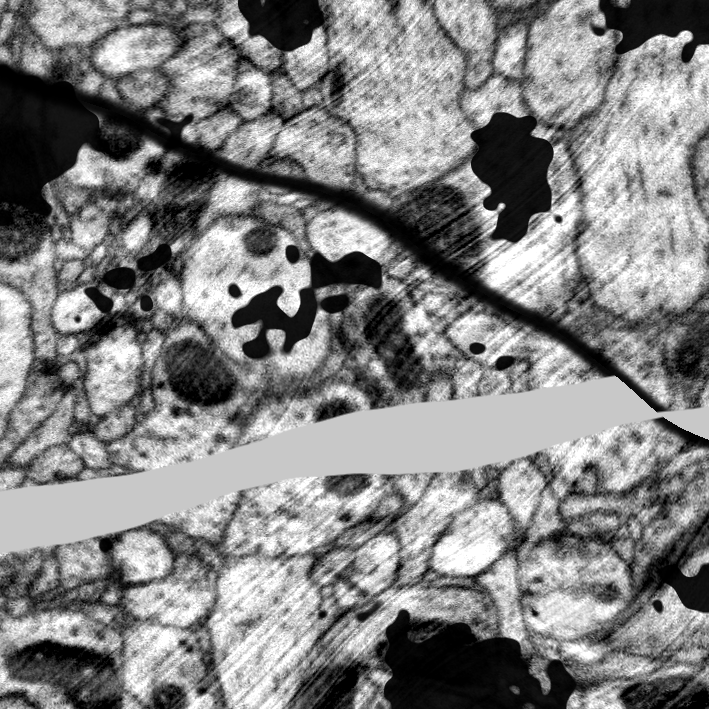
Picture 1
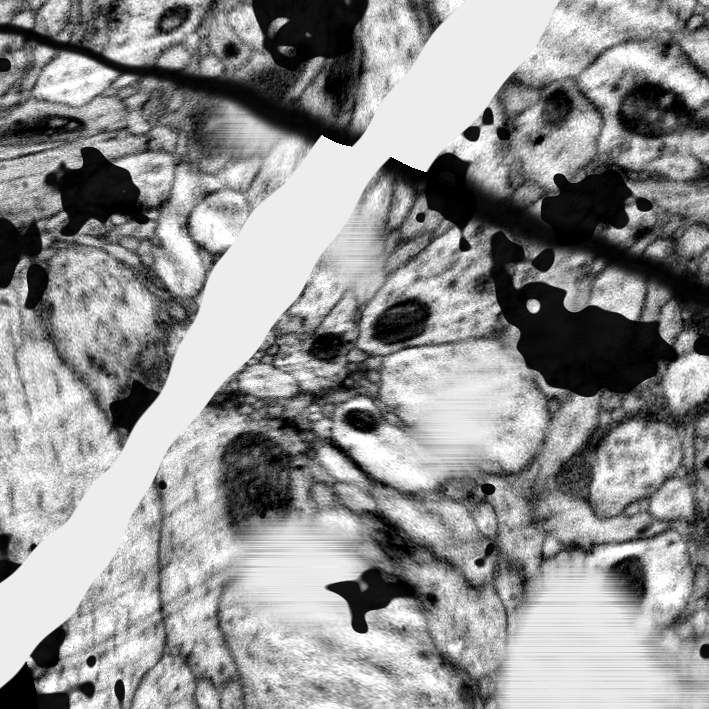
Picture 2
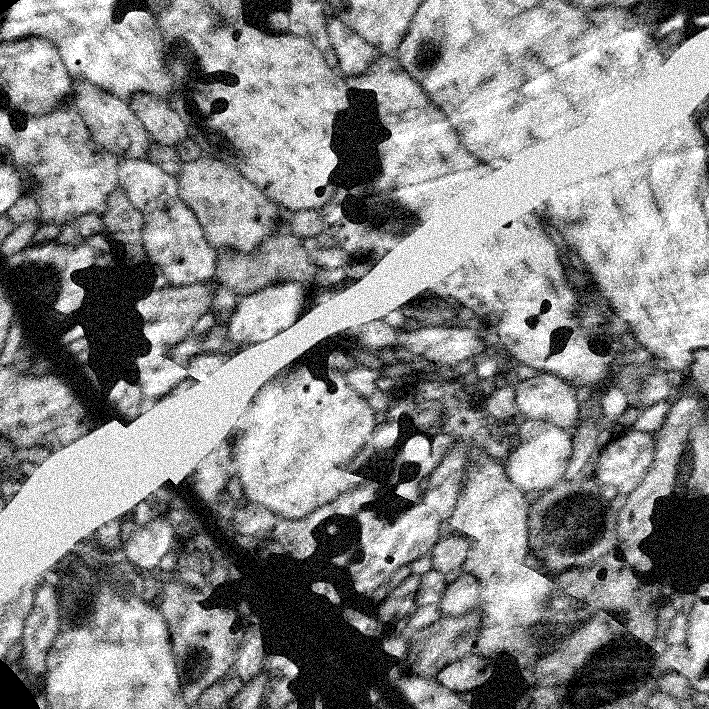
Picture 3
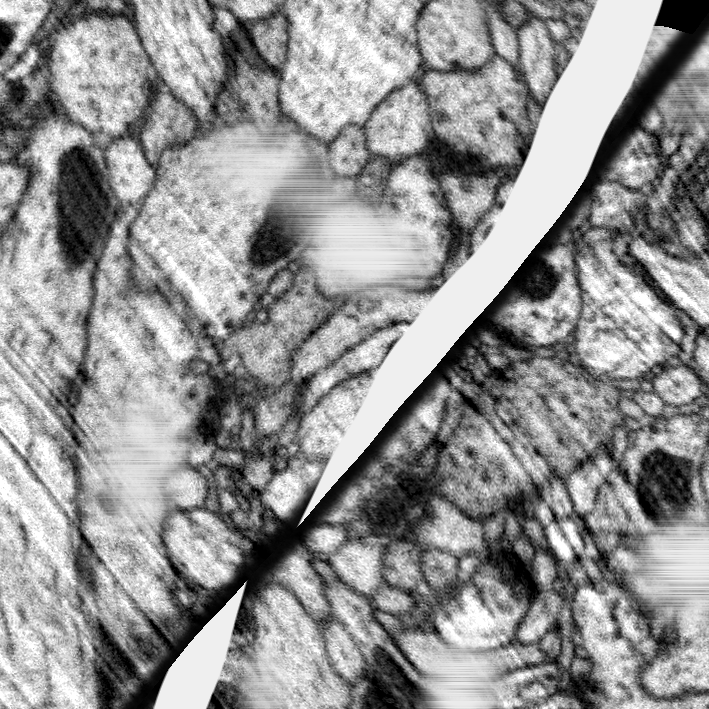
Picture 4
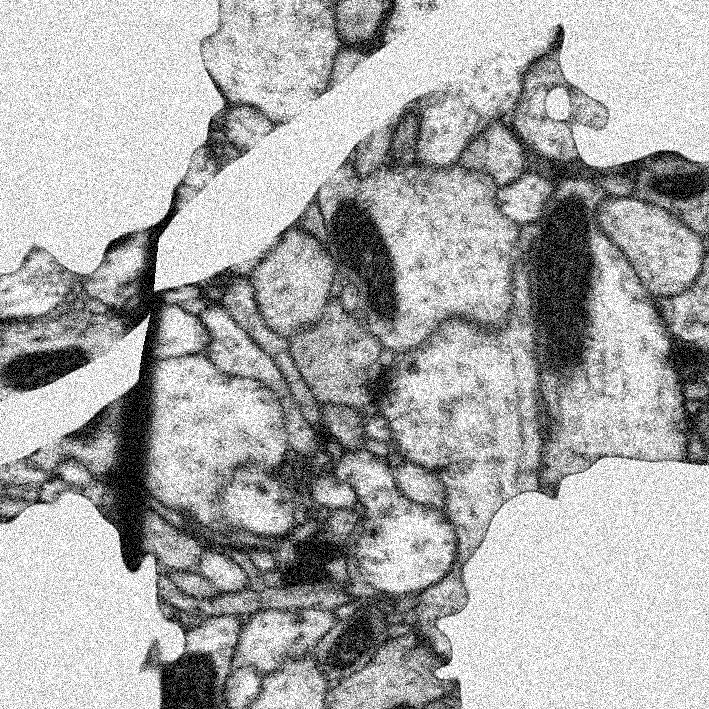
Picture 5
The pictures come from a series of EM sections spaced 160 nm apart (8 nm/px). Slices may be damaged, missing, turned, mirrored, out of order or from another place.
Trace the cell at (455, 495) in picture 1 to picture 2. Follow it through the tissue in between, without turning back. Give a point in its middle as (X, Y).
(329, 275)

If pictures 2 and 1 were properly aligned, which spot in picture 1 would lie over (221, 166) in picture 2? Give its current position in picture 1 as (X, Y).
(469, 590)

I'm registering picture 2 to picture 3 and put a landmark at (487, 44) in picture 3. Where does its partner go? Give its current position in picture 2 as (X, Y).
(113, 618)

